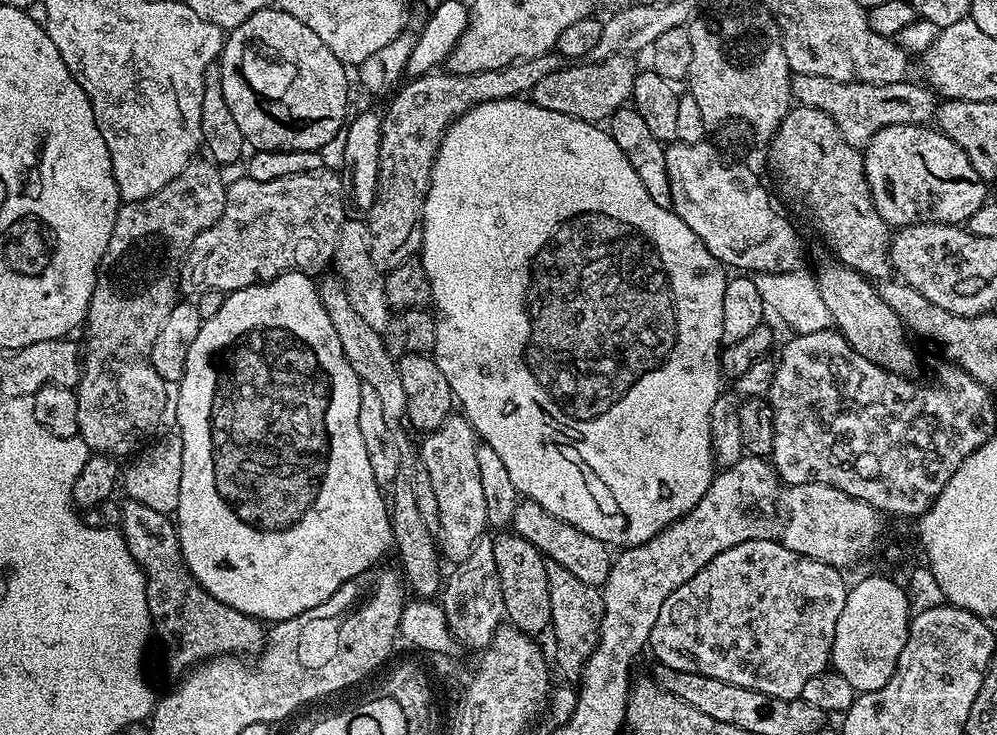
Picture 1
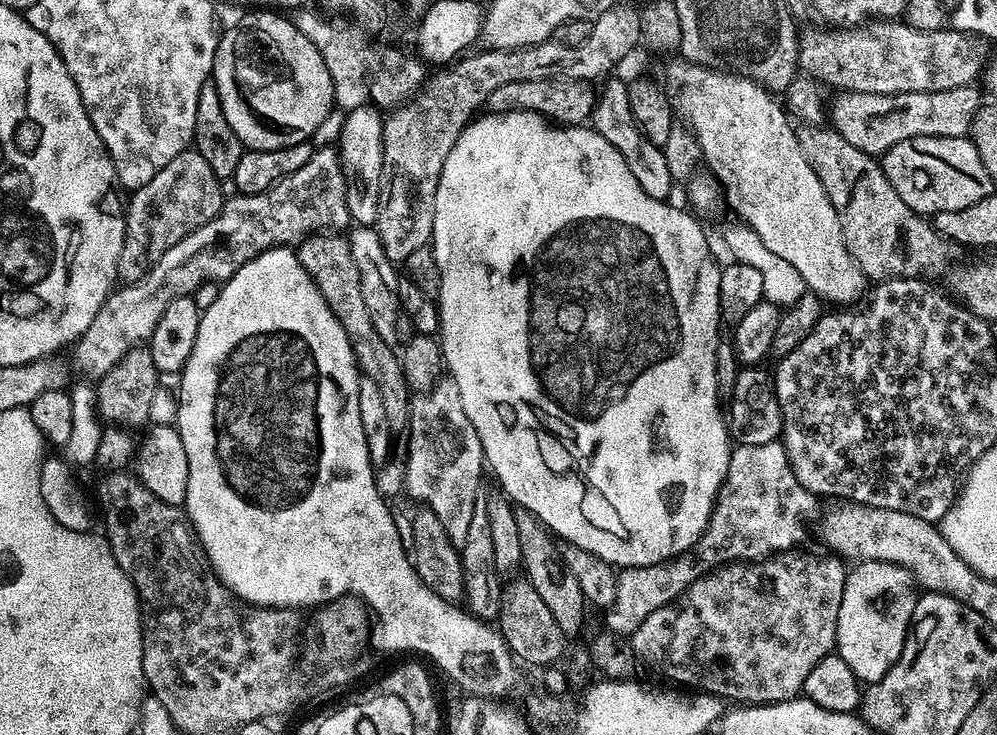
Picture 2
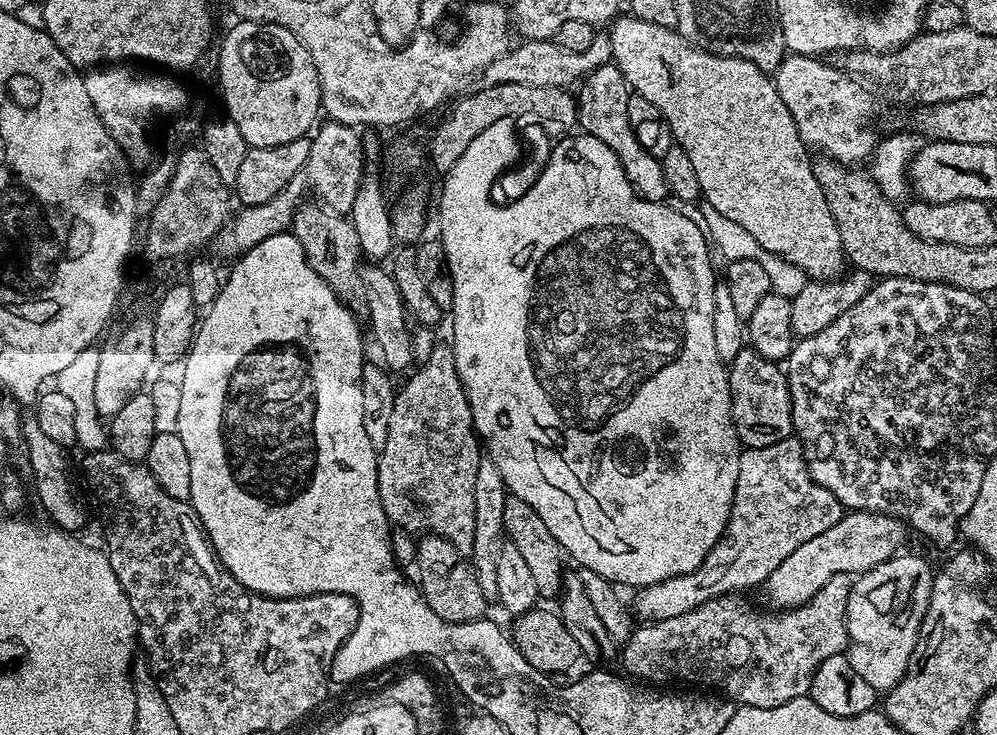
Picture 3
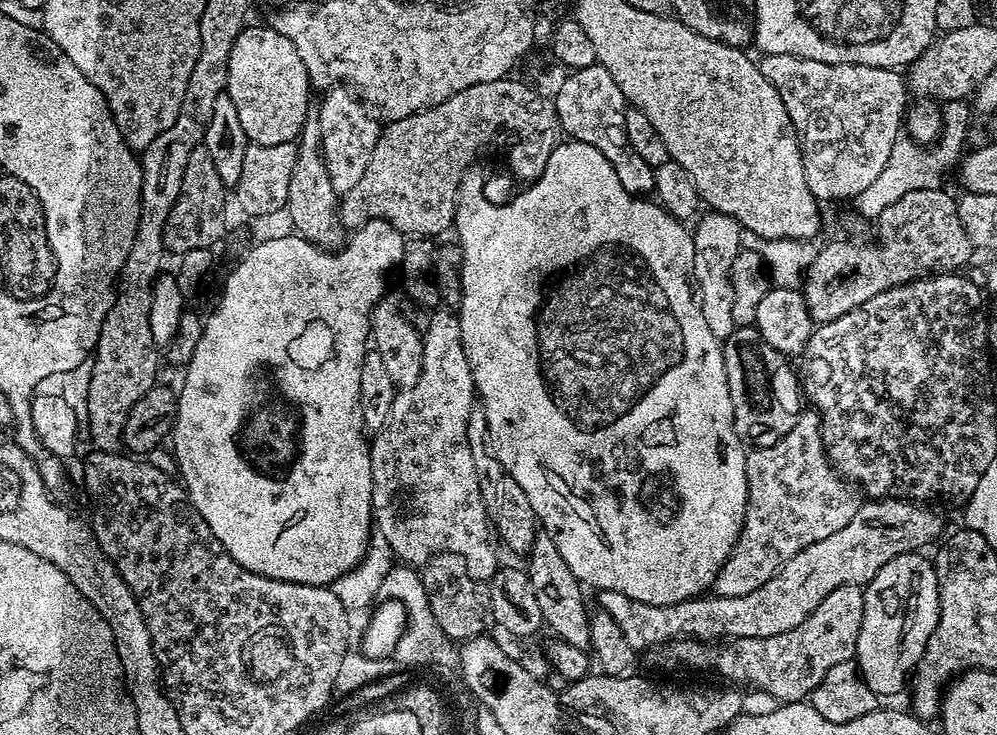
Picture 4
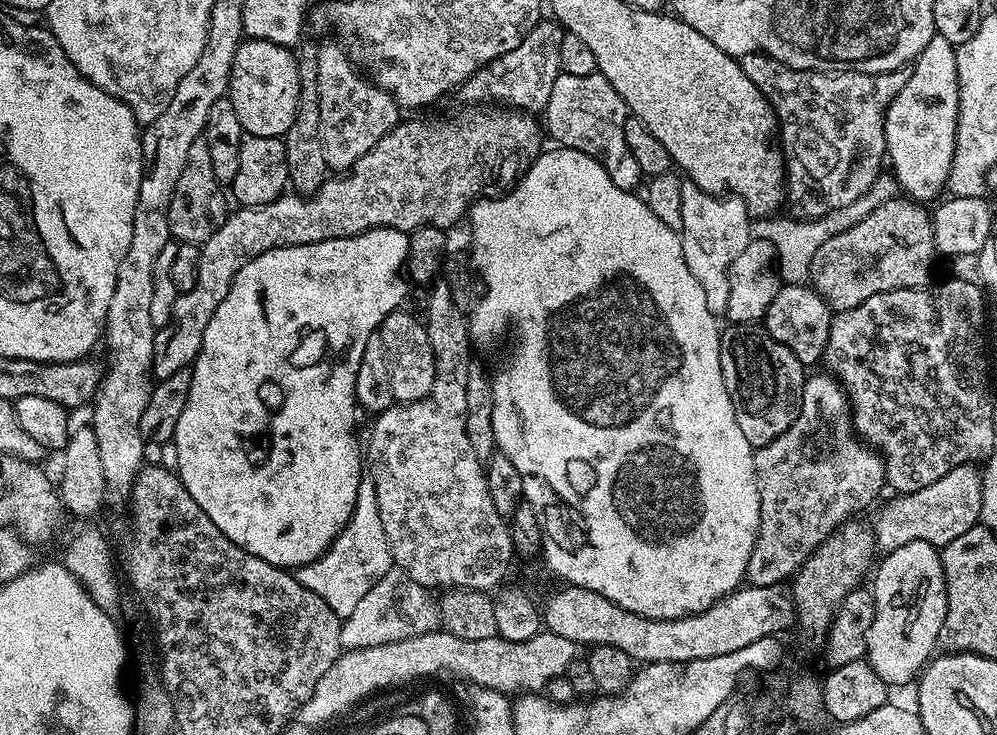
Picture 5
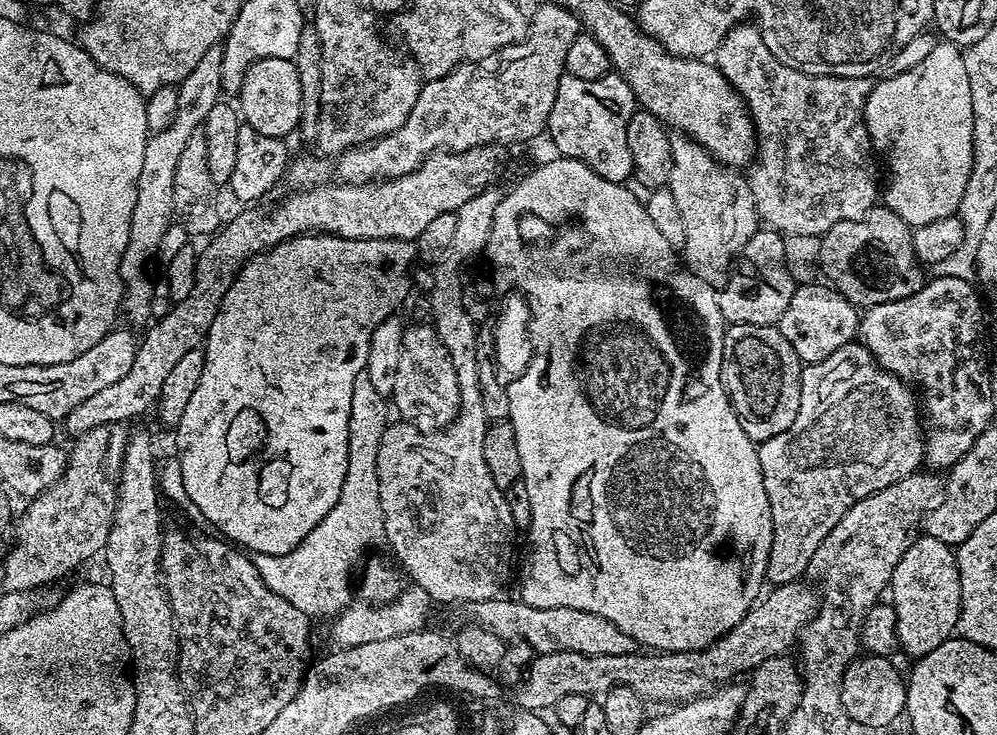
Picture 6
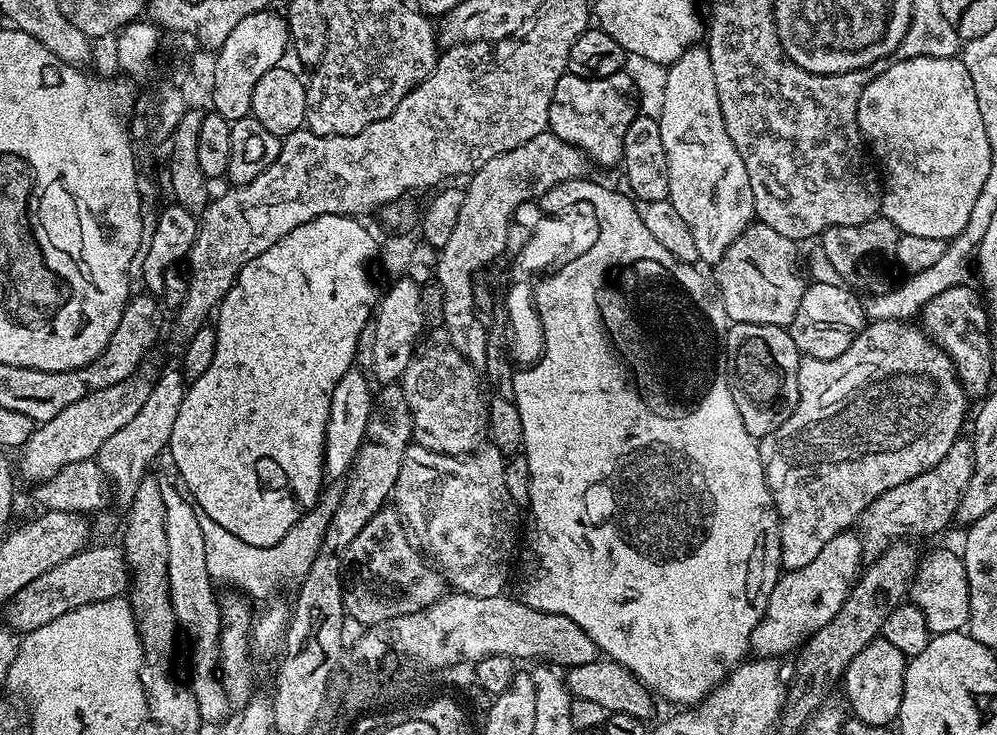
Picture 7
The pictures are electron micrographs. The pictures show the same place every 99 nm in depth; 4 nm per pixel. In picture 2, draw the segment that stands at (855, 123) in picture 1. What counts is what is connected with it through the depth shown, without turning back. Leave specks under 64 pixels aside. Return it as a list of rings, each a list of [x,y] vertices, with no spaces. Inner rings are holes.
[[[975,87],[955,88],[954,90],[938,90],[937,92],[903,92],[902,94],[866,94],[865,92],[840,92],[837,100],[832,104],[832,120],[831,127],[836,129],[838,134],[842,134],[842,138],[846,138],[846,142],[850,142],[850,146],[858,146],[858,150],[862,150],[866,155],[873,158],[883,157],[885,152],[890,151],[895,144],[902,142],[906,138],[914,138],[915,136],[968,136],[974,114],[981,108],[981,93],[975,92]]]

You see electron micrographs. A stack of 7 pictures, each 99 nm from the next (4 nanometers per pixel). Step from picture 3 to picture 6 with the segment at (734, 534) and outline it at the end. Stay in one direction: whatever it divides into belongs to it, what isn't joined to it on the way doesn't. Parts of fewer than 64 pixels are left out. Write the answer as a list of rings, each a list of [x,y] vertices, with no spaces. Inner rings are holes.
[[[853,342],[834,350],[834,354],[830,354],[830,358],[822,358],[822,362],[805,364],[801,367],[800,389],[802,390],[802,398],[798,406],[798,418],[794,418],[790,430],[782,430],[782,434],[774,434],[774,438],[763,441],[758,448],[762,482],[766,486],[766,494],[770,502],[770,518],[772,519],[770,558],[766,562],[766,570],[768,571],[766,580],[769,585],[797,583],[807,573],[810,558],[814,558],[814,550],[818,550],[818,546],[822,546],[826,534],[830,534],[830,530],[834,530],[834,526],[838,526],[842,514],[846,514],[846,510],[850,510],[850,506],[854,506],[854,502],[858,502],[878,490],[886,490],[886,486],[906,478],[925,463],[926,432],[922,427],[922,412],[918,407],[917,393],[915,391],[912,393],[908,388],[911,387],[905,381],[899,380],[897,376],[890,374],[885,368],[881,368],[875,358],[859,342]]]

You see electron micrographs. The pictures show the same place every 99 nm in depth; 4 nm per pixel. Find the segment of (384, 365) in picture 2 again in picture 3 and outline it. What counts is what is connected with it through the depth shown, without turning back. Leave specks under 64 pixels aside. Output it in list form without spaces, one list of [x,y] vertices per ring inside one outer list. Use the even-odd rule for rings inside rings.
[[[303,203],[296,209],[290,229],[306,254],[307,264],[331,286],[336,296],[348,305],[353,315],[365,315],[365,284],[361,278],[362,266],[359,265],[360,260],[362,261],[359,227],[353,221],[348,222],[347,217],[334,213],[319,203],[308,203]]]

